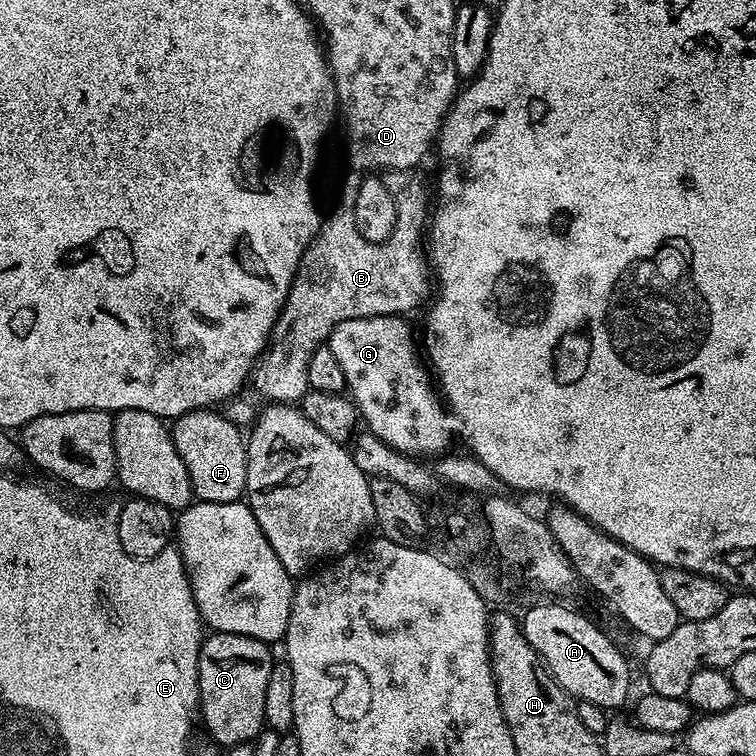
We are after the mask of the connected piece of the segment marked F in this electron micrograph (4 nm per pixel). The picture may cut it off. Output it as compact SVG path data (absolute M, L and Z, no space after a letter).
M223 411L187 412L185 416L175 417L170 431L182 462L186 462L197 501L234 502L245 495L248 486L246 436Z

